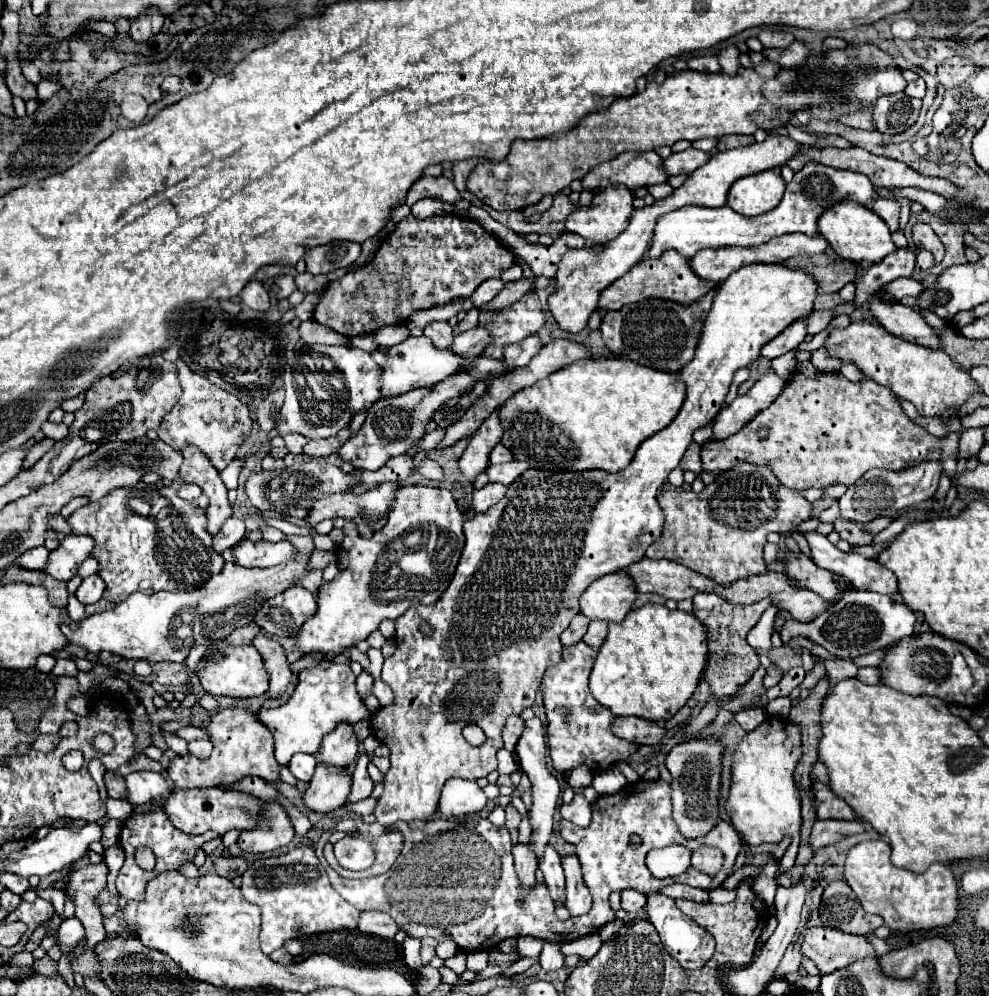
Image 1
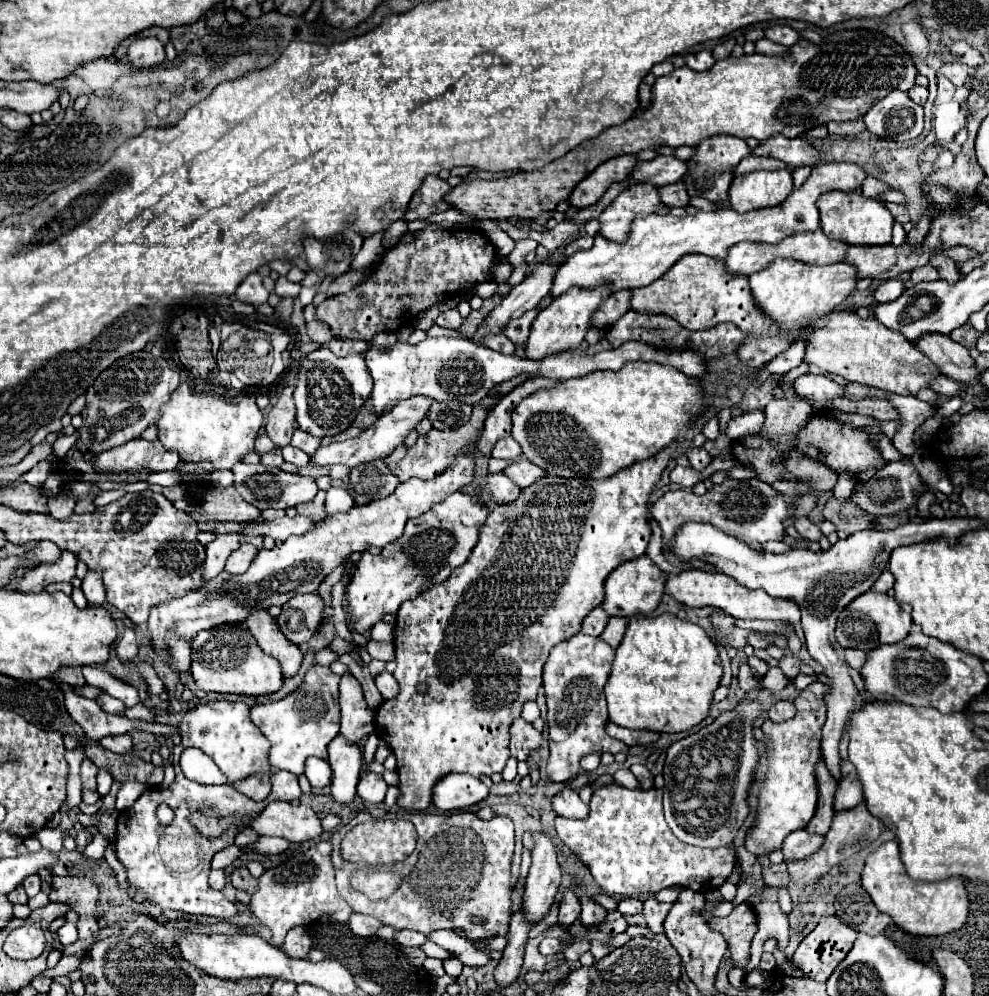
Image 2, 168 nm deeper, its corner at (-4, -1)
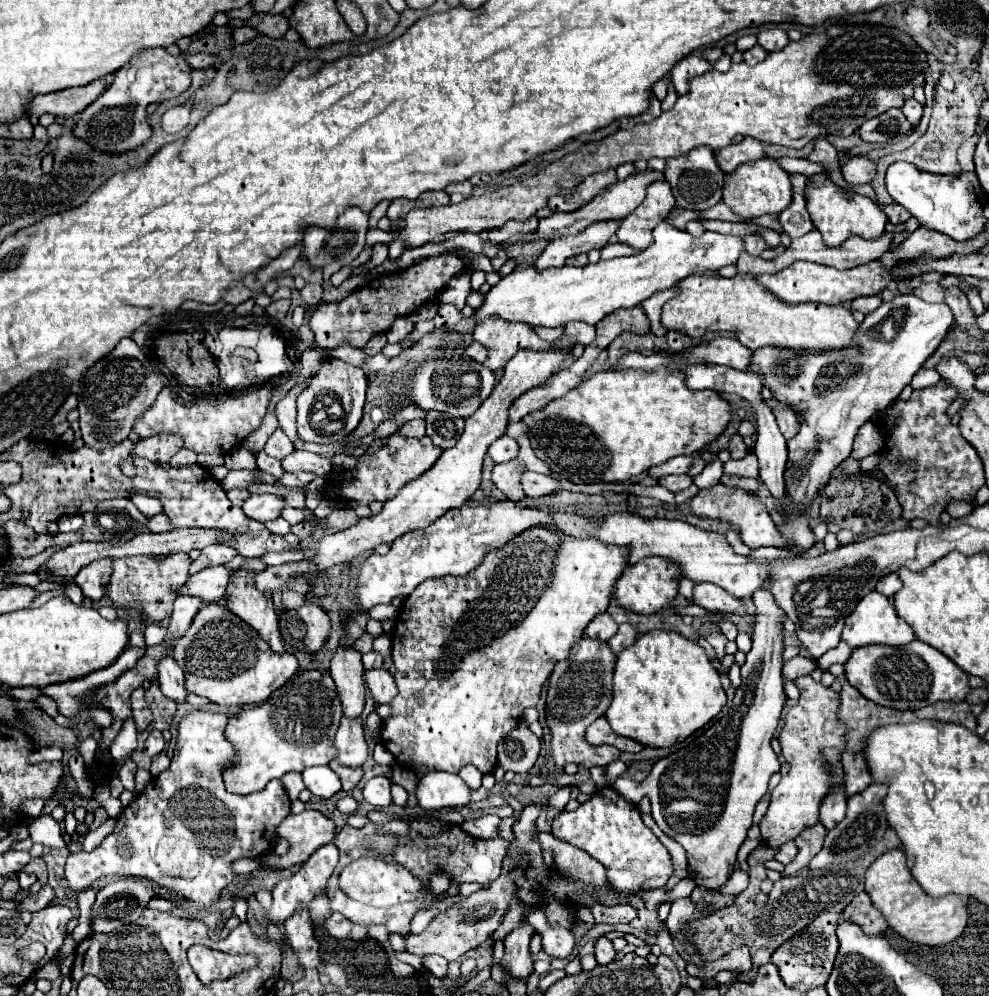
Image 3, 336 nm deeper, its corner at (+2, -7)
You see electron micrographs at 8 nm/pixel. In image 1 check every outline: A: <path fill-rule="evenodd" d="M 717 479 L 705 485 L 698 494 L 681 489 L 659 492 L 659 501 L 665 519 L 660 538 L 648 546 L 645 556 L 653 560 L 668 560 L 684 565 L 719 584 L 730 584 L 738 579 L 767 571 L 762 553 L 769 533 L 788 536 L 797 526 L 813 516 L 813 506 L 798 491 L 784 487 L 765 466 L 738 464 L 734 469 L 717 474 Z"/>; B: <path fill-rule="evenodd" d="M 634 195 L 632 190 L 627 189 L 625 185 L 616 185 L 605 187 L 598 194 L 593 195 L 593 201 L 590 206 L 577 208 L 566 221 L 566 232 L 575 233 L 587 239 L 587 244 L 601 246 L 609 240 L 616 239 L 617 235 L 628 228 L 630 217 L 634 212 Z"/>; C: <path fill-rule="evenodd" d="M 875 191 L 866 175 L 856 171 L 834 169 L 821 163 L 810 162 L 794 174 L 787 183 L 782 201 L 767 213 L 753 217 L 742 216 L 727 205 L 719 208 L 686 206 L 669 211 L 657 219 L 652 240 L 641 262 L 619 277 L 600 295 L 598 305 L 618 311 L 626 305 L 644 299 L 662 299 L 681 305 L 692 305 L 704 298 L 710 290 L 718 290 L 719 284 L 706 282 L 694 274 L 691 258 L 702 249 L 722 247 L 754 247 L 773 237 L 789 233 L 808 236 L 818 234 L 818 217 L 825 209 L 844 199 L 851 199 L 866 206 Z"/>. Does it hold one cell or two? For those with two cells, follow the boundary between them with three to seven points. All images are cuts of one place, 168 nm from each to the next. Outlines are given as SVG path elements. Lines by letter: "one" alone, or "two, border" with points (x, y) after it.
A: one
B: one
C: two, border (690, 258), (670, 248), (657, 258), (642, 260)

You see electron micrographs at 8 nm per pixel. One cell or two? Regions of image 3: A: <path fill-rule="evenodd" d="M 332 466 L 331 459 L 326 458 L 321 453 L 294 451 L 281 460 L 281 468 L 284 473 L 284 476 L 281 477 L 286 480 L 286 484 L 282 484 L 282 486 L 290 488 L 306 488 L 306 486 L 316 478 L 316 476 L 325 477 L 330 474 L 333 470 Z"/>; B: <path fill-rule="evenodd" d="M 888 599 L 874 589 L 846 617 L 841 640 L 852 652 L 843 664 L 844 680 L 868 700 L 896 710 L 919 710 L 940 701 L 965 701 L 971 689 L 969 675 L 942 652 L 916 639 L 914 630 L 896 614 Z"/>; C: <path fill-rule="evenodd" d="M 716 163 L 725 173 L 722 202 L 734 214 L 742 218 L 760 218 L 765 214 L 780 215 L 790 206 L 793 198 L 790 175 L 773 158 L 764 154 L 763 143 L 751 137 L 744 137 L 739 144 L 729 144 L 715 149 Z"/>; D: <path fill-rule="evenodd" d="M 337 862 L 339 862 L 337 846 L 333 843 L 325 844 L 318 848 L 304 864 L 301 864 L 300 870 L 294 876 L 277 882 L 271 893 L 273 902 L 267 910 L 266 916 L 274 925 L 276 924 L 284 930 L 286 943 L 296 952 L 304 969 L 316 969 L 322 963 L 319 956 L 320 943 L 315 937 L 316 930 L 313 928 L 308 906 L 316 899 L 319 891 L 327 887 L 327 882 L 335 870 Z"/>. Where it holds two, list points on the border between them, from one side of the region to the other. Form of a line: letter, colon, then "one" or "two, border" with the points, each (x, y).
A: two, border (284, 473), (308, 470), (317, 475)
B: two, border (915, 639), (903, 645), (867, 643), (852, 649)
C: two, border (765, 157), (749, 160), (726, 175)
D: two, border (307, 907), (297, 908), (282, 924), (282, 927)

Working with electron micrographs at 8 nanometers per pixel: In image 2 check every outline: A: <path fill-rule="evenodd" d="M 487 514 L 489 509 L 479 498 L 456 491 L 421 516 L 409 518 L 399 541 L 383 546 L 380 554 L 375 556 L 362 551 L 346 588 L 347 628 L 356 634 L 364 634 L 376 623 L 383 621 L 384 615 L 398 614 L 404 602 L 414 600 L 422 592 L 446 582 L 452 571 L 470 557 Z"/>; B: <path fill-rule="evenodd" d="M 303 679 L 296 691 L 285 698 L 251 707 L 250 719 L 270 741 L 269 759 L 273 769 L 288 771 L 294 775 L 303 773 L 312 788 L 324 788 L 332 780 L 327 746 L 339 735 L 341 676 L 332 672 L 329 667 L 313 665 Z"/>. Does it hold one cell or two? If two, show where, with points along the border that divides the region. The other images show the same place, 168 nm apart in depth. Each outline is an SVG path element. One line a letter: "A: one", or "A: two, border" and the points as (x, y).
A: one
B: two, border (326, 759), (309, 756), (304, 761), (303, 772)

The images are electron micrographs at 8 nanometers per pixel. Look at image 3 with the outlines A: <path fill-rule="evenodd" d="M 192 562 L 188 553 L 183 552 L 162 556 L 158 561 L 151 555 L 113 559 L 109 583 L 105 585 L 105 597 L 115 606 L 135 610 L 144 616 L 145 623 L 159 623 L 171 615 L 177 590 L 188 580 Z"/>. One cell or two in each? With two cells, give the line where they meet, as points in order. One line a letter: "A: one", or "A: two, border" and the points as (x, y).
A: one

